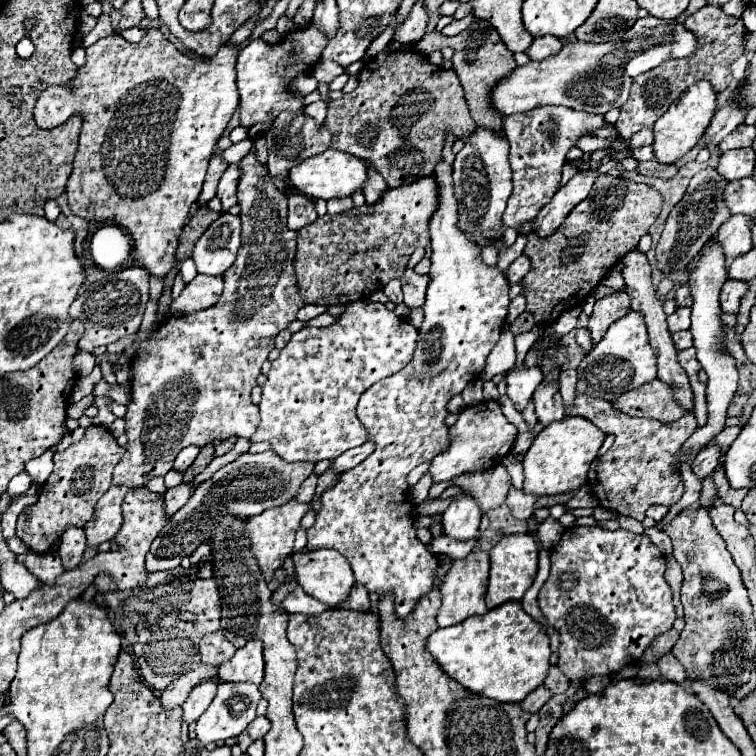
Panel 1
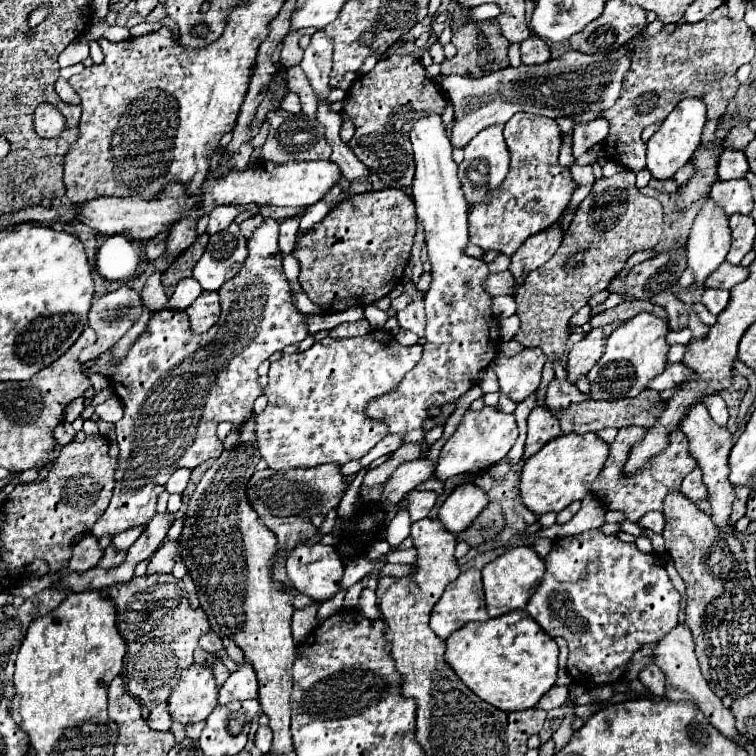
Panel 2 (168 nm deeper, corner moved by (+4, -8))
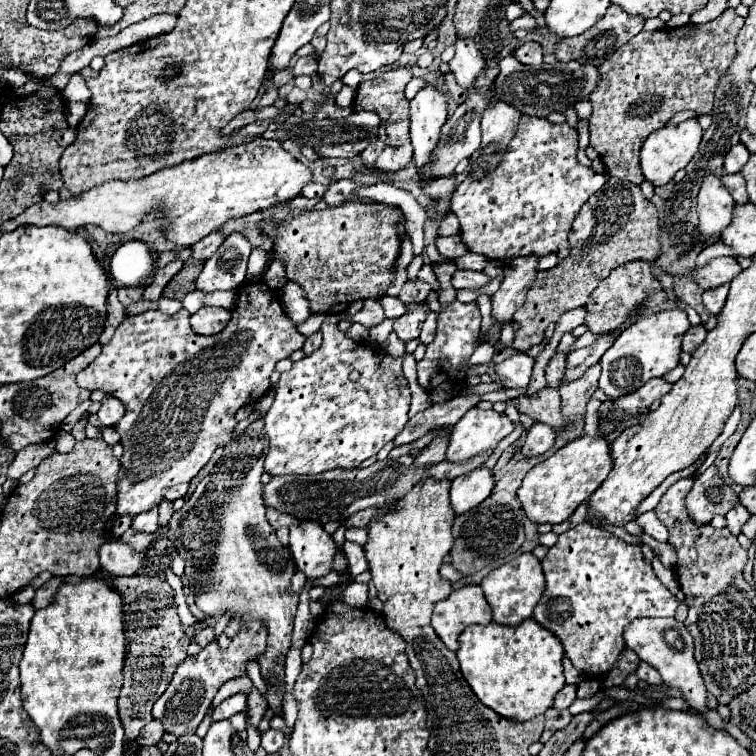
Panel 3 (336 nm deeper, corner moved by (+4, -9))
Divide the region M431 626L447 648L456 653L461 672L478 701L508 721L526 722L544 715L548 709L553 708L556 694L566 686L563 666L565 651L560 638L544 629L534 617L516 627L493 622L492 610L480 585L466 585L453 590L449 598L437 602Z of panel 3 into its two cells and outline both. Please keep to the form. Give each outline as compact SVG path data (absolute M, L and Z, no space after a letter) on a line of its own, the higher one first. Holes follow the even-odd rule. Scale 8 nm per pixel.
M466 585L435 604L431 626L447 648L457 653L460 649L458 637L467 626L486 625L492 621L492 610L480 585Z
M534 617L524 620L516 627L493 621L486 625L467 626L458 637L458 643L460 649L457 650L456 657L471 691L484 706L491 708L508 721L526 722L531 718L544 715L548 709L553 708L556 694L566 686L563 666L564 645L560 638L544 629L544 626L538 624Z

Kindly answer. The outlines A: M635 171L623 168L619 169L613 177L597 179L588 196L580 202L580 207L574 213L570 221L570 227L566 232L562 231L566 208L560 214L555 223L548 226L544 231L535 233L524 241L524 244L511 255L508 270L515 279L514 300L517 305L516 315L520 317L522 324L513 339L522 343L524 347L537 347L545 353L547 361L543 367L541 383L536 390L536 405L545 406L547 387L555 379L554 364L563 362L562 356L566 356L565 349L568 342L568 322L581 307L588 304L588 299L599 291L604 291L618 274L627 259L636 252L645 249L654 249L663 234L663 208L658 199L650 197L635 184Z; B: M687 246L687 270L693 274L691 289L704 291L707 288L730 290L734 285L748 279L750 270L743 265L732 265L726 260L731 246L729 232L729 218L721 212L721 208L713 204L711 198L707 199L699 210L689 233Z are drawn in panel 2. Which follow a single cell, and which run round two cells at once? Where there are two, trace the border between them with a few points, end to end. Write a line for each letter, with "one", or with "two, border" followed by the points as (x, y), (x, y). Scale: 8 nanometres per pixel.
A: two, border (564, 233), (559, 246), (551, 256), (541, 265), (534, 268), (516, 287)
B: two, border (724, 260), (706, 280), (707, 287)

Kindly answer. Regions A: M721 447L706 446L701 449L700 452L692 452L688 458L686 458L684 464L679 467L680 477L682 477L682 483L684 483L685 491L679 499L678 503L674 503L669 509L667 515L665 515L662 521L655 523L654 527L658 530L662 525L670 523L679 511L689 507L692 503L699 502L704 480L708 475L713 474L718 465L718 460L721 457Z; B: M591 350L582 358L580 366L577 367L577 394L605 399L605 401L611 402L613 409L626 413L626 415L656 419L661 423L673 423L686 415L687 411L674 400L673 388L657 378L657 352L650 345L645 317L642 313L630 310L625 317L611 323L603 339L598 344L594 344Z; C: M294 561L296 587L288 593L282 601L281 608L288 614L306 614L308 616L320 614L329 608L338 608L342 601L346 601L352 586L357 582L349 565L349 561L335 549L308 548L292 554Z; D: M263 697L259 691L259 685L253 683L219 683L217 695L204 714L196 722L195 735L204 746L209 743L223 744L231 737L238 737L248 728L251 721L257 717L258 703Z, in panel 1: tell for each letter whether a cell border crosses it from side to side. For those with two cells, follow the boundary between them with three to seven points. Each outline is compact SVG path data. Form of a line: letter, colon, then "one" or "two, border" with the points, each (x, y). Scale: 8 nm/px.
A: two, border (697, 453), (690, 464), (691, 470), (701, 480)
B: two, border (656, 378), (639, 387), (627, 390), (611, 402)
C: two, border (297, 585), (313, 596), (329, 607)
D: one

